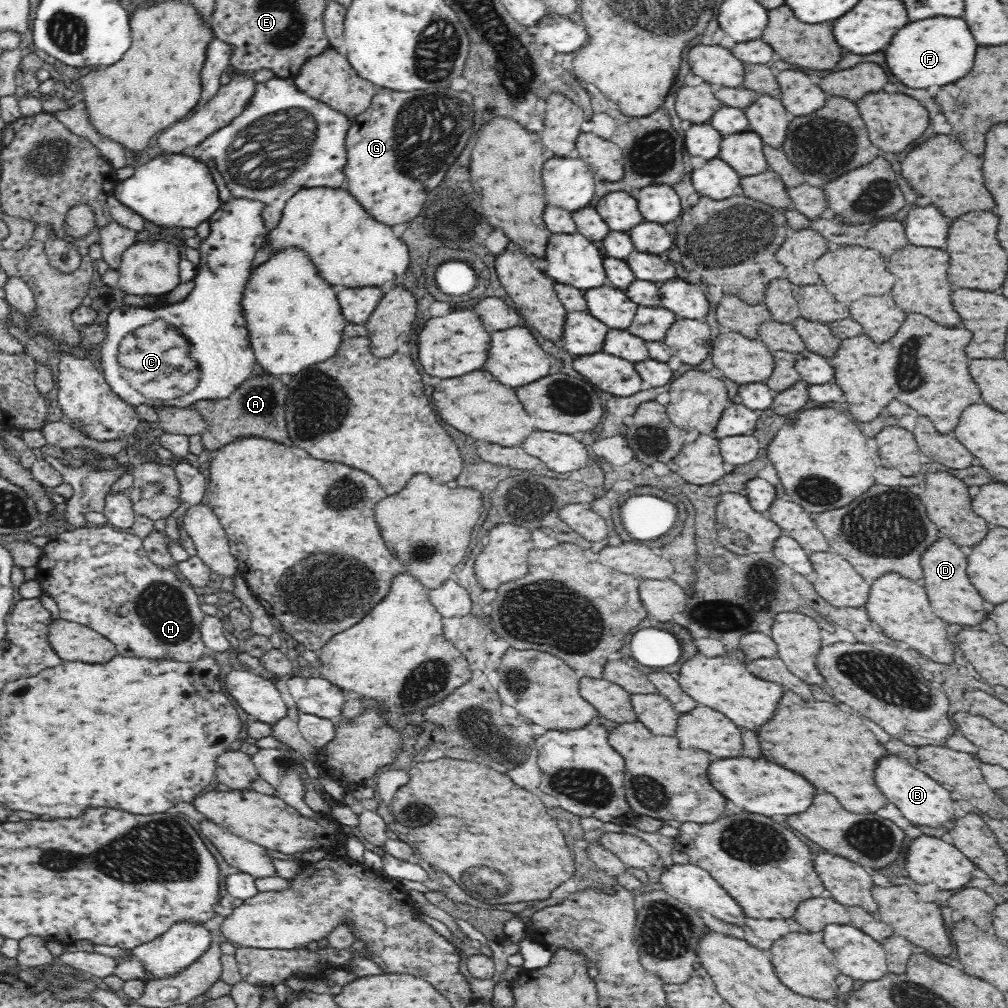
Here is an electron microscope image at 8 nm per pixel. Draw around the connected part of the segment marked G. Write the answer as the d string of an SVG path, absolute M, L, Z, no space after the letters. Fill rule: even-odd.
M381 87L372 98L370 107L351 118L346 136L348 164L346 164L345 188L362 200L364 208L370 208L374 217L389 225L410 222L424 208L428 192L434 190L448 168L458 160L474 132L474 102L468 91L450 92L450 87L430 87L424 90L402 92Z

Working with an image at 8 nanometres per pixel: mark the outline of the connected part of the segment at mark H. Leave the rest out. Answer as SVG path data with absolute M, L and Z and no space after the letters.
M92 526L78 528L76 530L66 530L62 534L58 534L54 540L49 540L41 552L39 563L37 564L36 579L42 587L42 592L45 595L51 596L59 608L59 616L63 619L70 620L78 624L84 624L102 633L106 638L110 639L115 644L117 651L122 656L148 656L148 657L166 657L166 659L174 659L177 661L193 661L200 658L205 652L208 651L207 646L201 637L200 626L204 618L204 612L200 605L202 603L202 592L194 588L188 583L180 574L171 567L160 567L154 561L150 560L146 549L143 547L143 540L129 530L121 530L113 526Z

